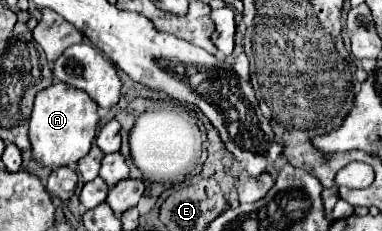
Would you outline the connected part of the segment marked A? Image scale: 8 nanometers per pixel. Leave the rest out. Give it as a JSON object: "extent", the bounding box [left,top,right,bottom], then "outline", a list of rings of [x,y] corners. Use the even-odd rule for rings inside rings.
{"extent":[30,83,100,201],"outline":[[[54,83],[36,95],[34,111],[30,117],[32,155],[40,165],[58,167],[50,173],[46,187],[50,193],[60,197],[62,201],[66,201],[74,195],[74,189],[64,189],[64,183],[70,181],[70,183],[74,183],[74,187],[78,183],[76,171],[72,171],[70,167],[62,167],[62,165],[74,165],[90,151],[92,141],[96,137],[96,125],[100,121],[96,109],[98,109],[98,105],[90,99],[88,93],[74,89],[66,83]]]}

